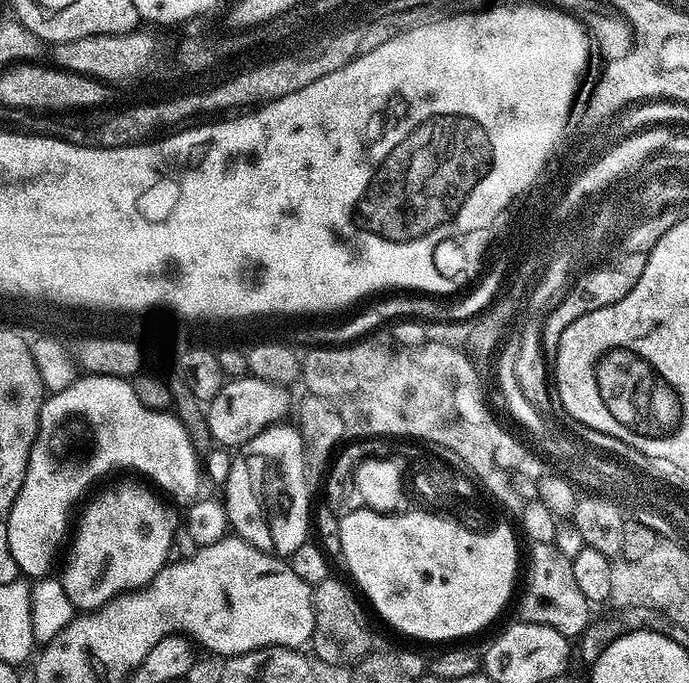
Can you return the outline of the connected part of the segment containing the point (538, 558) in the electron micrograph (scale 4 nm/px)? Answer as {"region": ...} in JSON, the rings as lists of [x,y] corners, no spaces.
{"region":[[[555,543],[532,544],[532,557],[528,560],[528,581],[520,596],[519,619],[526,624],[541,624],[558,630],[569,638],[579,637],[590,623],[590,605],[574,578],[572,560],[556,548]]]}

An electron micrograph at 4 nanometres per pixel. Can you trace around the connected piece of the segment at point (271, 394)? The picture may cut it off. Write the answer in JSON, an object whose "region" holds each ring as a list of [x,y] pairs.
{"region":[[[251,374],[243,375],[237,380],[224,382],[217,396],[206,404],[212,439],[229,450],[239,450],[243,444],[250,442],[250,438],[262,434],[262,430],[281,423],[292,404],[285,385],[263,381]]]}

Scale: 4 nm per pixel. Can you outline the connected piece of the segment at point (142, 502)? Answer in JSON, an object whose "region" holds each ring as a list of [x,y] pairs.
{"region":[[[116,484],[113,488],[104,488],[83,505],[84,513],[81,516],[79,513],[70,540],[72,549],[64,564],[64,576],[59,577],[73,609],[101,608],[123,592],[144,587],[169,563],[168,551],[173,551],[173,533],[178,528],[177,509],[167,508],[159,500],[161,497],[144,484]]]}

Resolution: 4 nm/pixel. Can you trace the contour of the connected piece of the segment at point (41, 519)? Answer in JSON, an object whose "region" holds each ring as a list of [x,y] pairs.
{"region":[[[84,374],[61,392],[51,393],[40,407],[36,437],[30,450],[22,490],[18,490],[18,498],[14,498],[6,526],[6,542],[10,542],[10,554],[17,569],[25,577],[44,578],[51,573],[48,571],[60,552],[60,543],[64,539],[65,543],[70,536],[70,525],[74,520],[72,507],[76,503],[79,505],[89,495],[88,487],[95,480],[100,480],[107,472],[116,472],[119,468],[133,468],[134,471],[149,476],[144,478],[151,481],[161,493],[169,492],[177,500],[177,505],[187,506],[192,501],[201,499],[202,460],[192,444],[186,426],[171,411],[150,409],[143,405],[127,379]]]}

